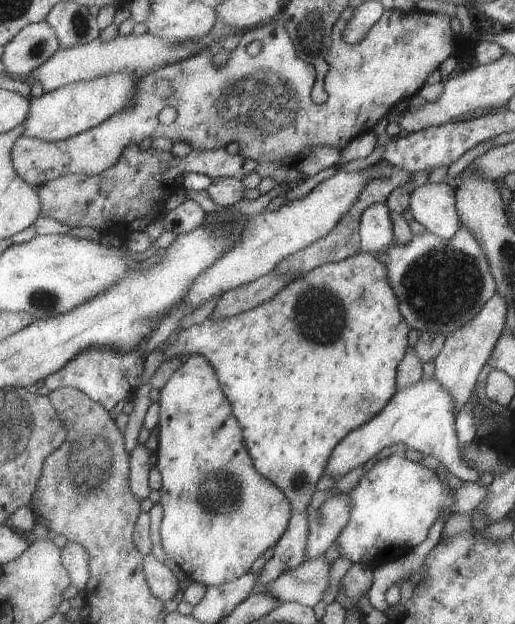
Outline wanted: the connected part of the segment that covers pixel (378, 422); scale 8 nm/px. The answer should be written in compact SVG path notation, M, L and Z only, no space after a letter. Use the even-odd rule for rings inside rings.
M434 375L429 379L422 378L419 382L398 390L379 414L344 436L326 460L323 476L339 480L353 468L363 466L377 456L383 448L389 448L393 444L404 444L405 452L408 449L417 450L423 456L433 456L463 483L476 483L481 474L468 467L461 459L461 448L455 433L456 416L456 403L452 399L452 394Z

